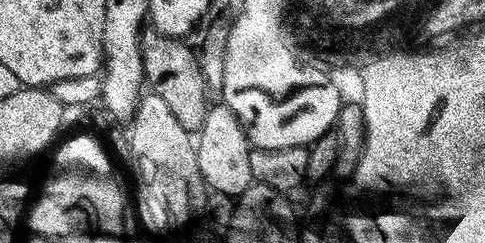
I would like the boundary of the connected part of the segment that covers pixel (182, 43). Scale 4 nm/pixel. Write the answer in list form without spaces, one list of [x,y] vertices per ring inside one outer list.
[[[153,34],[143,41],[144,79],[147,87],[166,102],[176,121],[191,134],[200,131],[210,107],[210,91],[204,84],[200,69],[200,57],[195,47],[188,45],[184,38]]]

